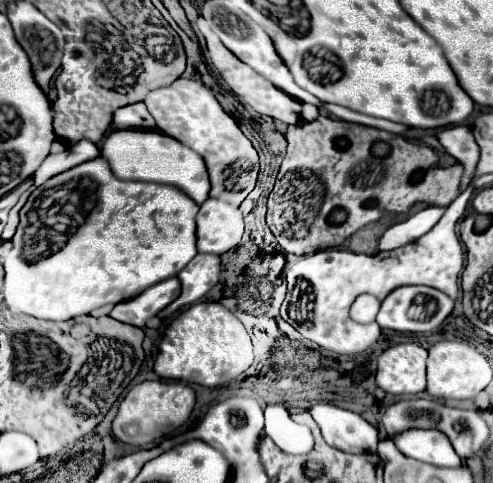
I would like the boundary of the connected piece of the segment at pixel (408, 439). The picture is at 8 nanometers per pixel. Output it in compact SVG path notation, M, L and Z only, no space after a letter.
M407 429L391 435L397 449L411 459L431 463L435 467L459 467L461 459L453 451L447 435L435 429Z

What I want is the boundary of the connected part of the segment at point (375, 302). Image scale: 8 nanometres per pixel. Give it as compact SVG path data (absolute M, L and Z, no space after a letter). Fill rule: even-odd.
M359 295L351 305L351 319L357 323L371 323L375 321L375 315L379 311L381 301L373 295Z

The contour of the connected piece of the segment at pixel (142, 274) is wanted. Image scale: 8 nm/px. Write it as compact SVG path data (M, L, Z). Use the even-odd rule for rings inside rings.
M103 157L55 175L53 187L41 191L37 199L31 195L29 203L33 207L21 219L13 249L3 263L3 299L31 317L67 321L101 305L121 303L163 279L175 277L197 255L195 215L199 205L173 185L121 181ZM77 219L85 221L79 229Z

